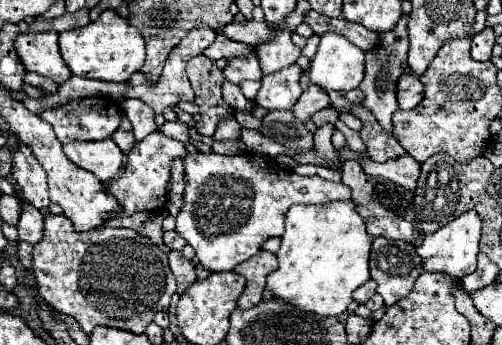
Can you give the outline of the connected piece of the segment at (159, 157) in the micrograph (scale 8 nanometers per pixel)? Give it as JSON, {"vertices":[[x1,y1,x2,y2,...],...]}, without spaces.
{"vertices":[[154,131,148,137,144,137,144,141,138,141,132,147,132,151,128,153,128,163,126,163,124,173,106,187,106,191,112,197,116,197,116,201,120,203,120,211,112,213,110,217,114,219,114,217,122,217,122,215,134,215,140,211,152,213,152,211,164,209,166,201,168,201,166,191,168,191,168,183,170,183,170,165,176,157,184,157,184,155,186,155,184,143,180,143,172,137,166,137,160,131]]}

